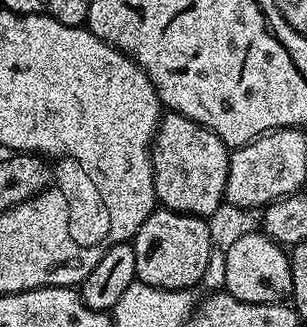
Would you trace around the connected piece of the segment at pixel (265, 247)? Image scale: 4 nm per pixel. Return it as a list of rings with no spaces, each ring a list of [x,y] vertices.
[[[255,230],[234,242],[224,252],[226,278],[223,291],[247,304],[278,304],[291,297],[291,262],[289,253],[263,231]]]

